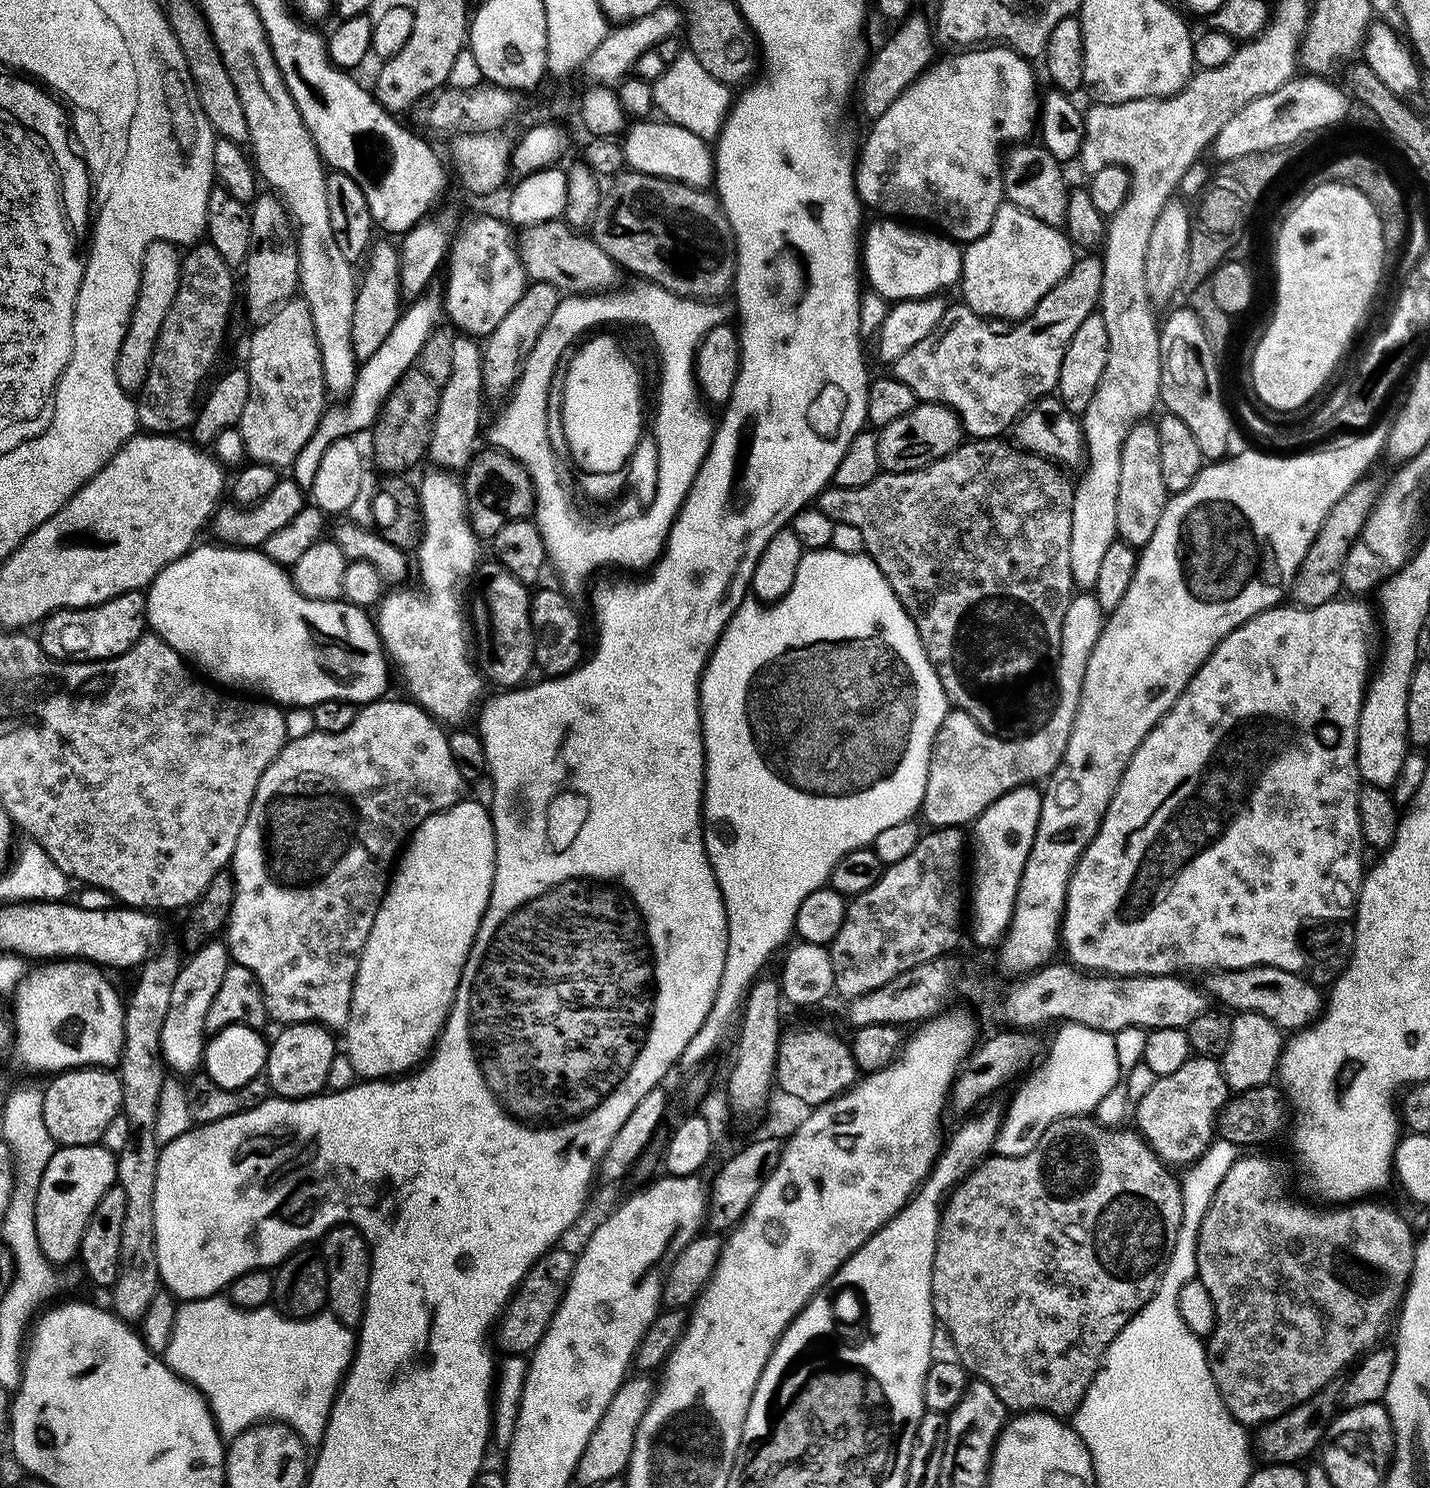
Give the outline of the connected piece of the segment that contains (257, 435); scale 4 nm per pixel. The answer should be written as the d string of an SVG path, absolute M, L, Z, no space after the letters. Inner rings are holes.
M293 298L284 301L264 324L255 325L251 331L246 361L250 398L246 398L246 410L242 410L238 425L244 439L244 451L249 461L269 464L278 470L288 470L291 469L294 458L298 458L302 446L310 442L326 411L322 354L318 350L318 338L314 334L314 318L310 306L303 298Z

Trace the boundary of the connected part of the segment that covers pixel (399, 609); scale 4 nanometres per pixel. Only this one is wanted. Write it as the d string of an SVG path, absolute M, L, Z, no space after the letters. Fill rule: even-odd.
M448 470L436 471L440 472L428 472L420 482L418 481L419 505L424 528L419 547L414 552L414 564L415 567L416 564L420 567L421 589L393 587L392 593L389 591L381 595L374 619L389 661L395 667L396 664L400 667L400 672L408 683L407 695L445 725L460 726L468 722L464 720L470 719L471 716L473 719L474 713L481 707L486 696L486 691L484 692L486 676L481 669L480 672L476 669L476 664L472 661L472 648L468 645L468 620L464 617L464 591L468 588L468 579L476 572L482 540L472 527L468 495L464 492L461 477Z

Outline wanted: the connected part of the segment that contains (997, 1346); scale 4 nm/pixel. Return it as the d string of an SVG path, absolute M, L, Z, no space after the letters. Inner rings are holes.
M1091 1115L1067 1116L1061 1120L1056 1120L1049 1126L1047 1131L1042 1134L1042 1138L1038 1138L1038 1142L1034 1146L1034 1150L1030 1150L1030 1154L1022 1154L1021 1156L997 1156L989 1155L980 1161L971 1174L965 1180L960 1181L951 1189L950 1195L947 1197L946 1203L943 1205L940 1214L940 1229L936 1235L936 1249L934 1250L934 1266L932 1267L932 1310L937 1321L944 1323L944 1328L948 1331L948 1336L952 1339L952 1344L956 1347L955 1355L961 1364L968 1369L969 1373L975 1379L986 1382L994 1390L994 1394L998 1394L998 1398L1002 1398L1002 1402L1006 1405L1009 1413L1019 1414L1022 1412L1048 1412L1057 1418L1071 1417L1082 1402L1082 1398L1086 1394L1086 1390L1090 1386L1090 1382L1096 1377L1096 1371L1106 1353L1109 1346L1114 1342L1114 1338L1118 1338L1118 1334L1126 1326L1126 1322L1130 1322L1130 1318L1134 1318L1134 1314L1138 1310L1142 1310L1142 1306L1146 1306L1146 1302L1150 1302L1150 1298L1154 1294L1154 1290L1158 1286L1158 1282L1164 1273L1166 1262L1170 1258L1170 1254L1174 1250L1174 1242L1178 1242L1178 1230L1182 1226L1182 1190L1180 1189L1180 1180L1175 1176L1173 1169L1165 1164L1156 1151L1144 1140L1144 1137L1135 1130L1127 1130L1124 1126L1119 1127L1101 1127Z

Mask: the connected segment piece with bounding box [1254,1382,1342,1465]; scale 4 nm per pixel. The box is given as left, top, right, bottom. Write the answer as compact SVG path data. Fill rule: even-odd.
M1333 1382L1313 1394L1309 1400L1291 1408L1286 1414L1268 1420L1259 1425L1254 1432L1254 1452L1260 1456L1265 1465L1293 1464L1303 1462L1308 1455L1315 1453L1321 1447L1328 1425L1332 1423L1338 1412L1338 1405L1342 1400L1342 1388L1339 1383Z

